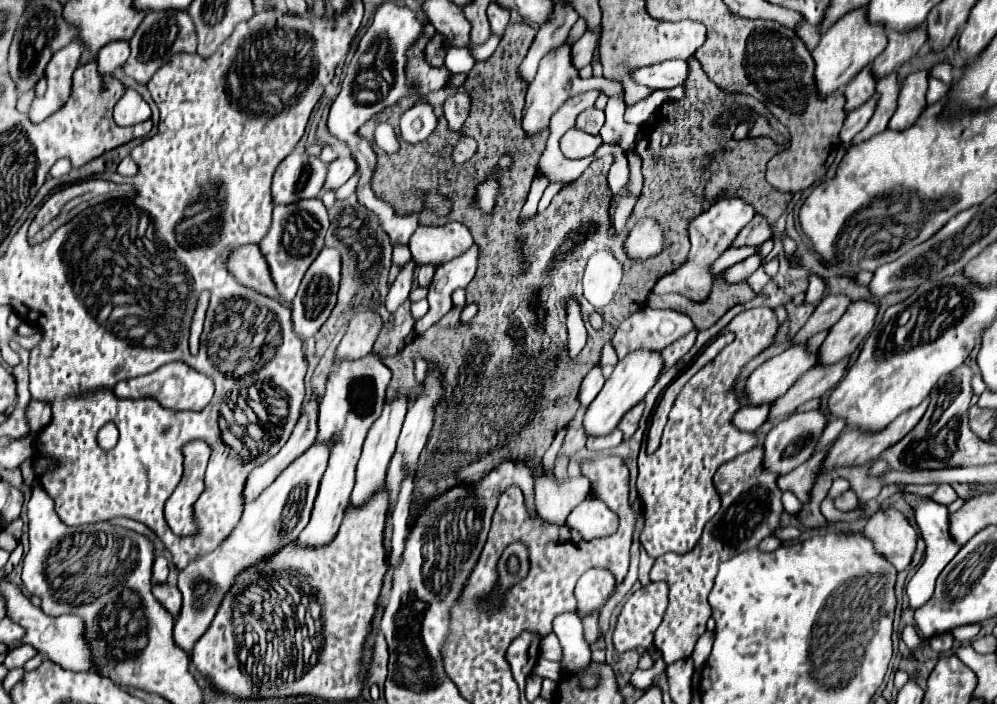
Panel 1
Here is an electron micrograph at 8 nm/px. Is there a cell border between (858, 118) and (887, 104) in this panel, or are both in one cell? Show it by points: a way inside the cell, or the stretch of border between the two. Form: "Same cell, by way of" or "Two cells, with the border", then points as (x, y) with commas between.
Two cells, with the border (851, 143), (852, 140), (869, 124), (869, 121), (871, 120), (873, 113), (875, 112), (877, 101), (879, 98), (879, 94), (876, 94)

